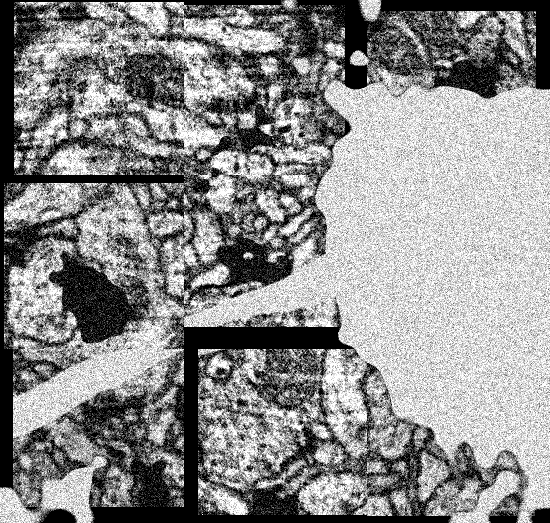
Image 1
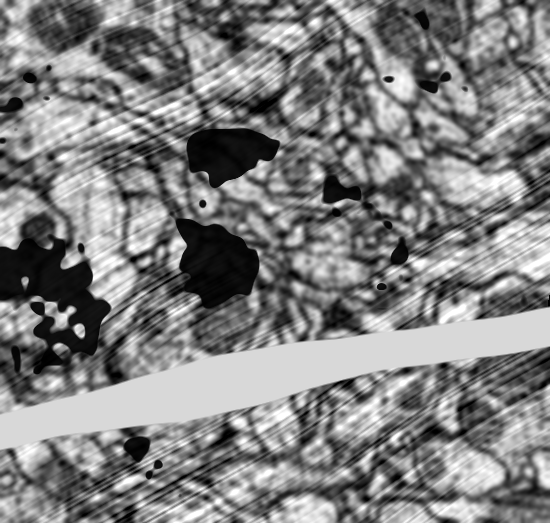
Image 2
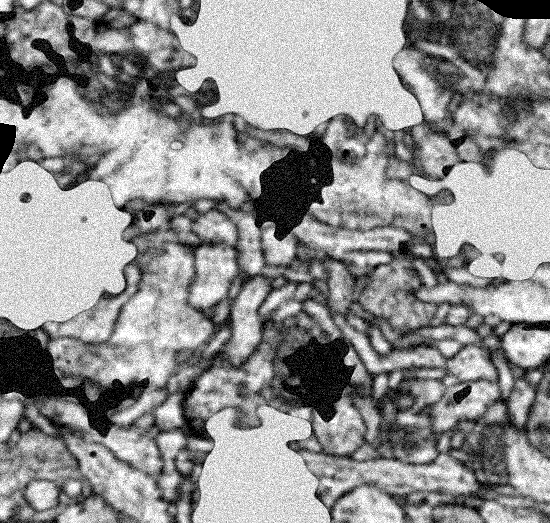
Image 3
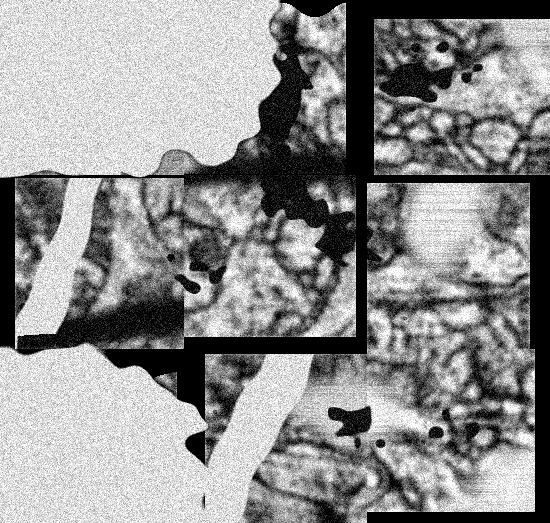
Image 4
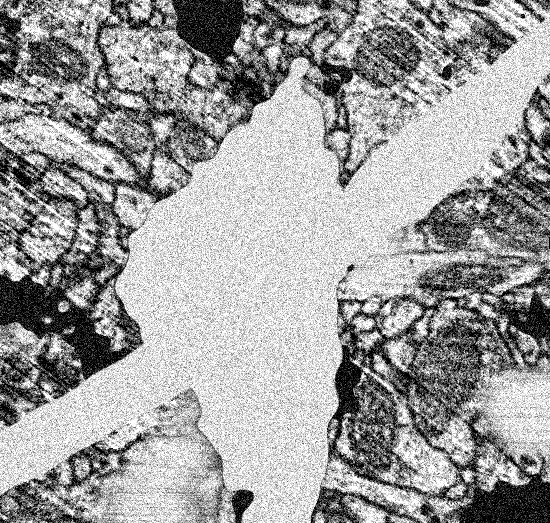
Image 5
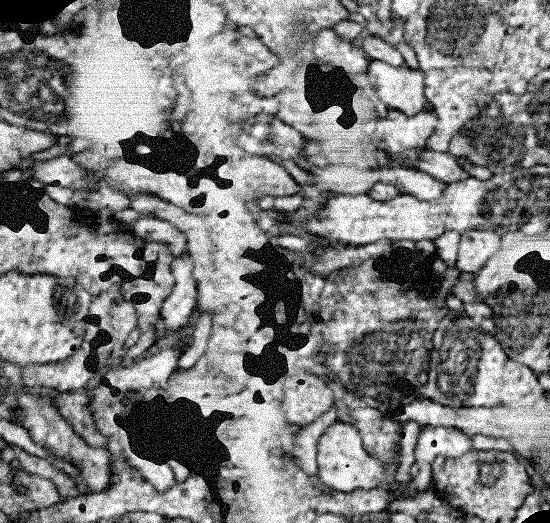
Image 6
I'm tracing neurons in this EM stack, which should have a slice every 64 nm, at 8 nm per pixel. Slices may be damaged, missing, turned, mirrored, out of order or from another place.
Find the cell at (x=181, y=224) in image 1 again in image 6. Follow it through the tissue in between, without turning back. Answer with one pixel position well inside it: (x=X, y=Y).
(x=149, y=229)

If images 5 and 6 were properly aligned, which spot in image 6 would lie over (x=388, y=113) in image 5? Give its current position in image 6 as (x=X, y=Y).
(x=470, y=85)

